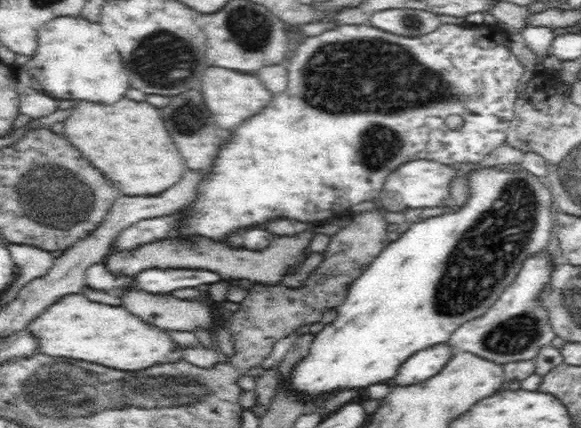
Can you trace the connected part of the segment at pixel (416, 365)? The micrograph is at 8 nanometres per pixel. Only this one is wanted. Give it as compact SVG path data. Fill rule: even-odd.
M445 344L416 352L406 362L400 364L389 379L392 380L394 386L402 388L424 384L426 380L444 368L452 354L453 351Z

